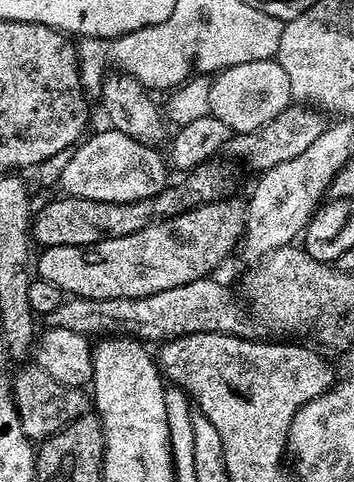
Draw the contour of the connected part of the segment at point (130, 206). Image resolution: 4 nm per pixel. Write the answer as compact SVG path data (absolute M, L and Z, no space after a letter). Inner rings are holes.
M67 194L61 200L52 200L44 209L35 213L30 225L30 236L40 243L41 249L50 246L90 246L94 242L106 242L110 238L122 238L126 234L134 234L146 226L161 219L161 199L151 196L145 200L135 200L125 204L114 202L94 202L86 198L78 198Z

